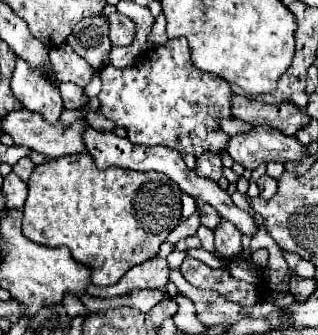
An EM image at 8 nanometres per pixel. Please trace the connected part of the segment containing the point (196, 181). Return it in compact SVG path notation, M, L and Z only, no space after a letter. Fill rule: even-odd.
M88 128L86 134L84 134L84 142L86 142L86 148L88 152L92 154L94 162L98 168L110 168L110 166L120 166L120 168L130 168L130 170L138 170L138 172L148 172L148 170L154 170L154 172L162 172L166 174L170 180L174 180L180 190L192 198L198 198L198 200L204 200L206 204L214 206L220 216L232 224L236 224L236 228L244 234L244 236L250 236L254 238L258 234L258 224L256 220L252 218L250 212L238 208L232 198L230 198L230 192L228 190L222 190L216 182L212 180L204 180L200 176L194 174L194 170L190 170L180 152L172 150L172 148L164 148L164 146L144 146L144 144L132 144L128 138L120 138L112 132L96 132L94 128Z

